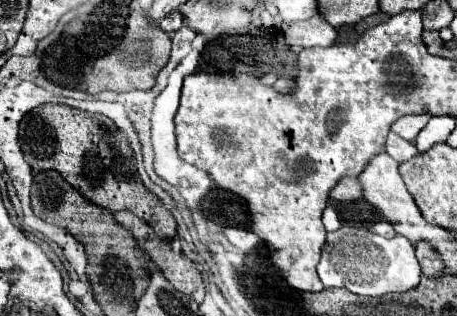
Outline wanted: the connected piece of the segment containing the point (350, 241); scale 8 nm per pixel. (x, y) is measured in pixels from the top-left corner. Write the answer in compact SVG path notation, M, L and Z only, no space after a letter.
M341 226L339 230L327 234L317 272L325 288L345 288L353 294L365 296L407 292L417 288L421 278L421 266L415 258L415 248L403 236L383 240L367 228L355 226Z

